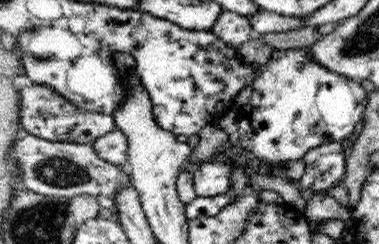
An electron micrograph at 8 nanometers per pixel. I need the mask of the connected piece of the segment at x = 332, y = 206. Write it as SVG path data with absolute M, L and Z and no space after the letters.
M325 192L316 193L310 197L302 212L308 223L312 223L312 225L319 221L331 221L331 219L347 223L349 217L352 216L351 210Z

